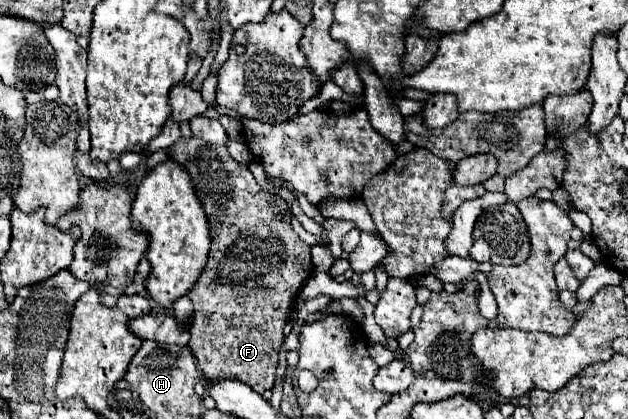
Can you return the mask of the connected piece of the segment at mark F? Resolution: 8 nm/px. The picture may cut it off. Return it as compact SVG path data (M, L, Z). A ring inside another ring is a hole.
M179 138L173 144L171 158L185 166L191 174L195 190L205 206L205 214L211 230L211 252L205 270L201 272L197 284L187 294L195 306L191 332L191 350L197 358L197 364L203 376L209 382L221 382L225 378L237 378L251 386L255 392L263 394L273 388L275 368L279 358L279 346L283 342L283 328L287 318L295 308L295 298L301 292L303 284L311 276L311 252L309 244L299 240L289 222L287 204L265 192L253 178L247 166L241 166L235 158L229 156L227 148L211 148L203 140ZM283 212L285 218L277 218L275 214Z

